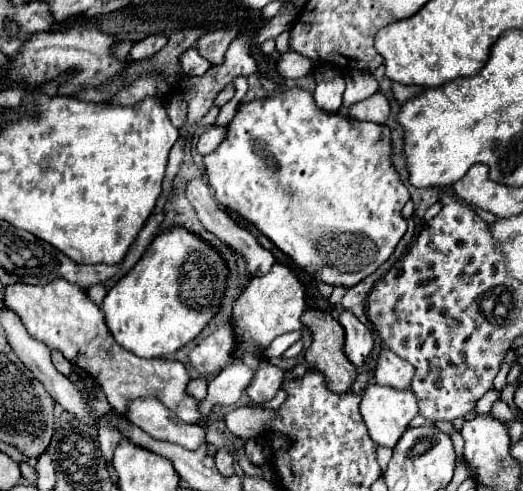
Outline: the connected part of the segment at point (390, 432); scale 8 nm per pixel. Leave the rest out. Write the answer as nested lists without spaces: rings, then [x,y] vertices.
[[[369,384],[361,400],[361,416],[367,424],[373,442],[377,442],[379,446],[393,448],[403,436],[403,432],[409,428],[409,422],[417,416],[417,396],[413,394],[413,390],[397,390],[391,386]]]

